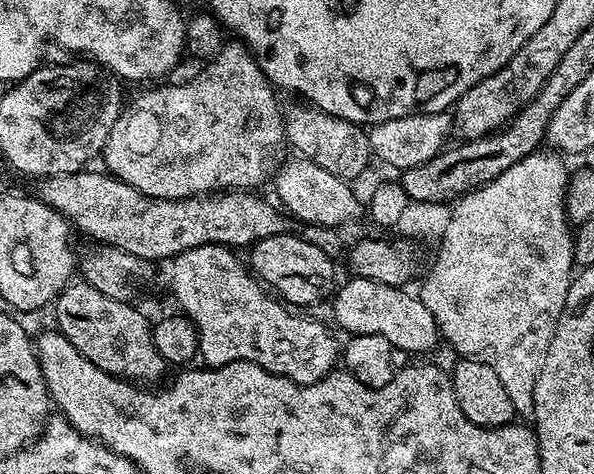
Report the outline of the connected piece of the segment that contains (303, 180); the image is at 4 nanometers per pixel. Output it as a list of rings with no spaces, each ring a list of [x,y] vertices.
[[[293,156],[290,162],[279,166],[275,170],[278,198],[276,201],[285,210],[289,209],[298,218],[298,223],[341,228],[344,227],[344,222],[355,221],[361,210],[363,214],[363,202],[357,199],[356,192],[349,187],[352,185],[346,179],[327,172],[327,168],[319,168],[319,164],[300,156]]]

